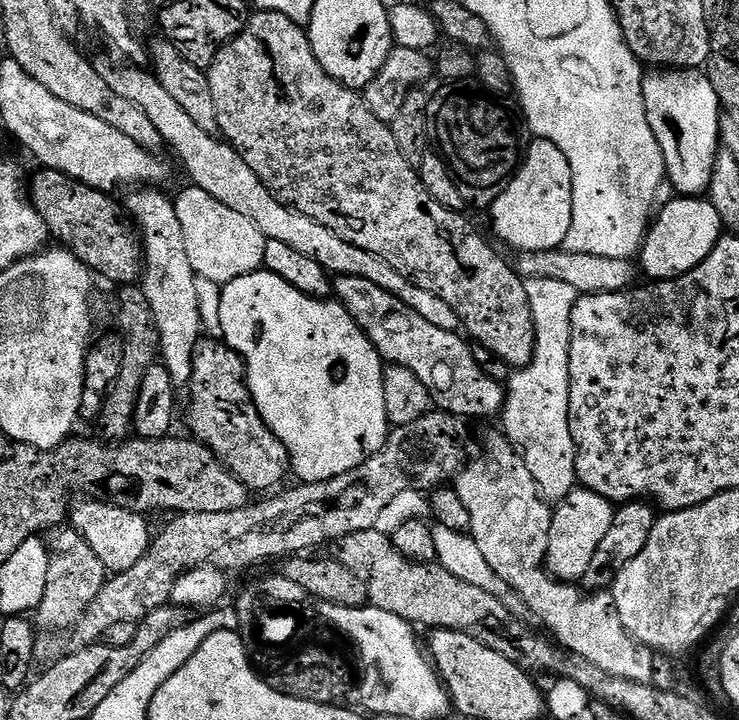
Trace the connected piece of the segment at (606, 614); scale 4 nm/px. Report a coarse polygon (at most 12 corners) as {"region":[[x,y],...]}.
{"region":[[503,431],[454,477],[482,558],[565,651],[651,684],[611,591],[546,570],[554,512]]}

